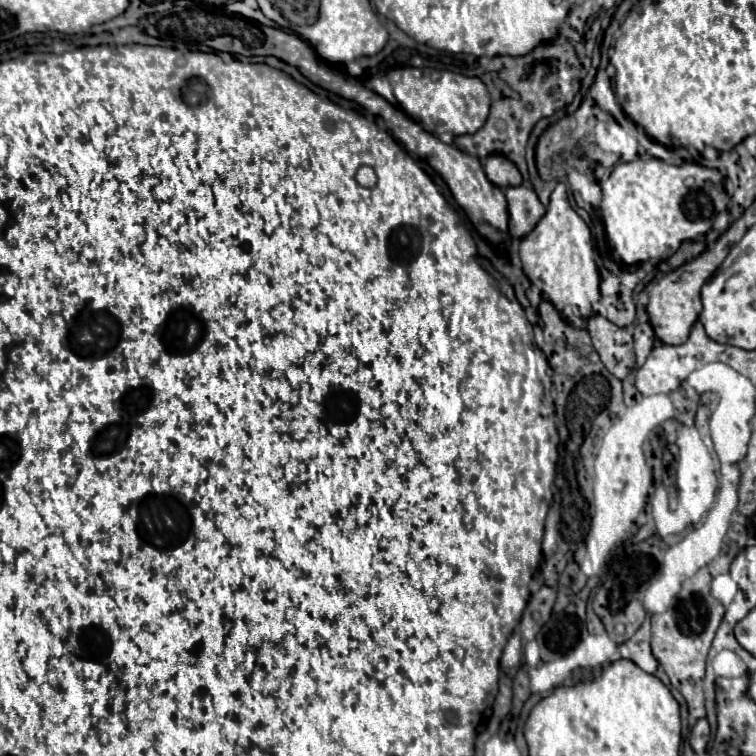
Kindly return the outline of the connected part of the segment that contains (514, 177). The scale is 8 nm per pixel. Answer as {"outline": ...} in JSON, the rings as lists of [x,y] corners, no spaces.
{"outline":[[[488,155],[486,157],[486,163],[484,163],[484,171],[486,171],[486,177],[506,189],[506,187],[514,187],[514,185],[520,185],[522,183],[522,175],[520,171],[516,169],[516,165],[504,157],[504,155]]]}

